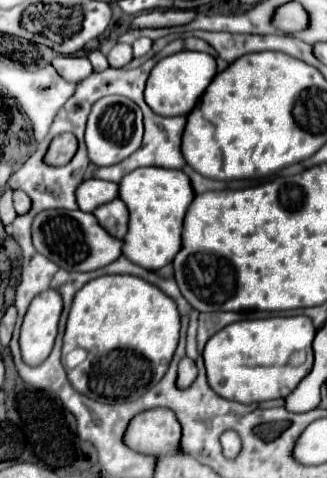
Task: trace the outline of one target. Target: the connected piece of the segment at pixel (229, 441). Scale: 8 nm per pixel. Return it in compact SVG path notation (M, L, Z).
M228 430L228 432L224 432L222 434L222 448L224 448L224 456L226 458L236 458L238 456L238 452L240 452L240 448L242 448L242 442L240 442L240 436L236 434L236 432L232 432L232 430Z

